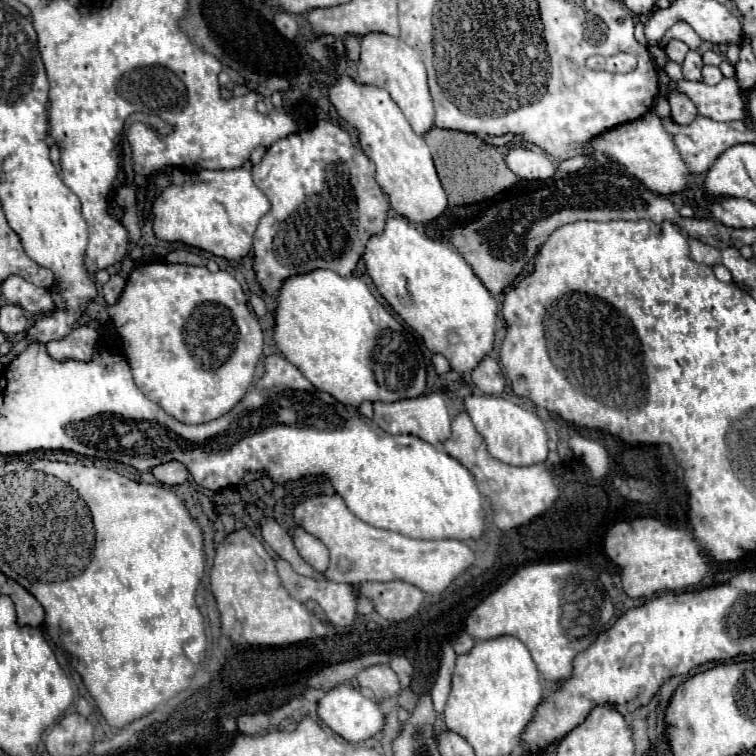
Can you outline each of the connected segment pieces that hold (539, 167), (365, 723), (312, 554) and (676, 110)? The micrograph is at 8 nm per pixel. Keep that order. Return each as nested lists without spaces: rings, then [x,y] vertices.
[[[525,146],[511,148],[505,162],[509,170],[523,180],[545,180],[555,174],[555,166],[545,152]]]
[[[349,684],[335,686],[325,692],[325,696],[317,704],[317,716],[339,736],[343,736],[347,742],[365,742],[373,736],[377,736],[385,726],[385,714],[381,710],[381,704],[367,698],[363,692],[353,690]]]
[[[295,526],[293,528],[293,542],[295,542],[297,552],[301,554],[301,558],[309,566],[313,566],[313,568],[327,568],[329,566],[329,550],[319,538],[315,538],[315,536],[307,534],[303,528]]]
[[[667,84],[667,100],[669,100],[669,106],[671,106],[671,118],[677,122],[677,124],[689,124],[693,122],[693,118],[697,116],[697,108],[695,104],[681,92],[675,90],[675,84]]]

